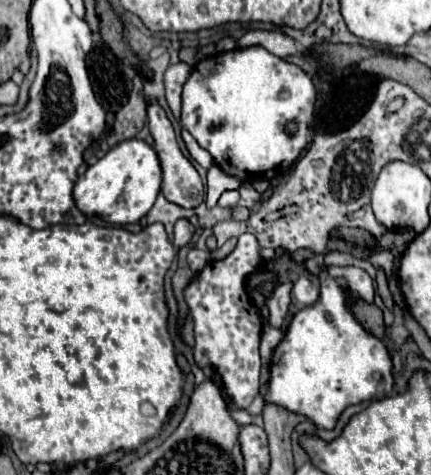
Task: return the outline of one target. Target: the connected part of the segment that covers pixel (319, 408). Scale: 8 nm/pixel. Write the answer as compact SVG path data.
M327 277L325 281L321 281L319 299L313 305L307 305L295 313L285 337L271 355L265 403L283 407L295 415L303 415L317 429L333 429L339 415L349 405L385 399L393 391L393 385L393 361L385 343L365 331L365 327L357 321L347 281L343 277Z

